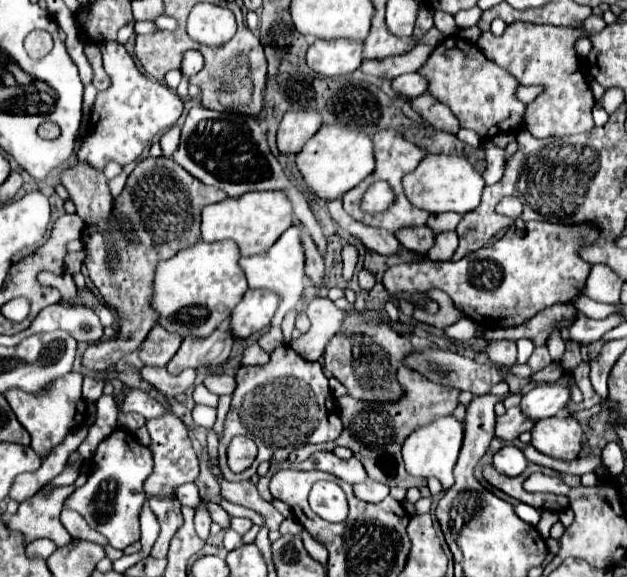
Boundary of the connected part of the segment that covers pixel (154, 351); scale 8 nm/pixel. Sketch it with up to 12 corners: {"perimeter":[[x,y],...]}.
{"perimeter":[[156,325],[142,343],[144,365],[166,365],[182,337]]}

